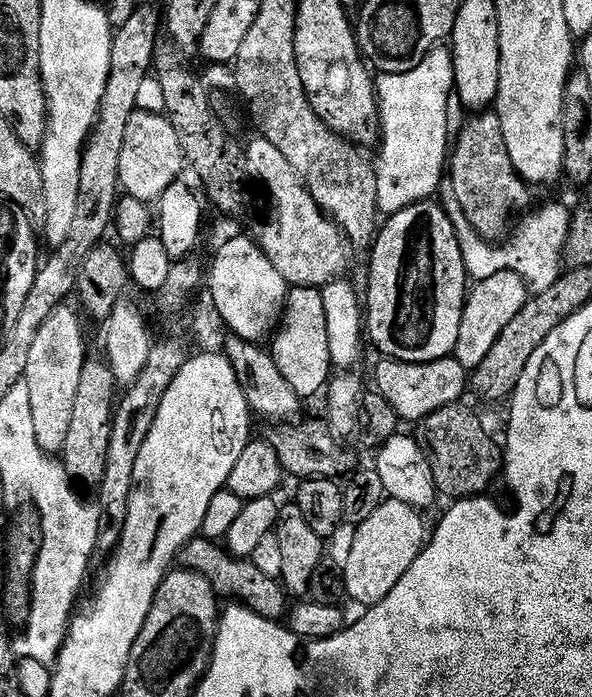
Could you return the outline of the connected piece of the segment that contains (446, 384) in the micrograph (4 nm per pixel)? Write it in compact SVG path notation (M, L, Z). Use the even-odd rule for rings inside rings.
M384 358L381 361L376 368L374 388L394 408L401 421L423 422L430 414L465 399L464 388L466 392L470 384L470 372L455 358L435 360L429 364L407 364L391 358Z

